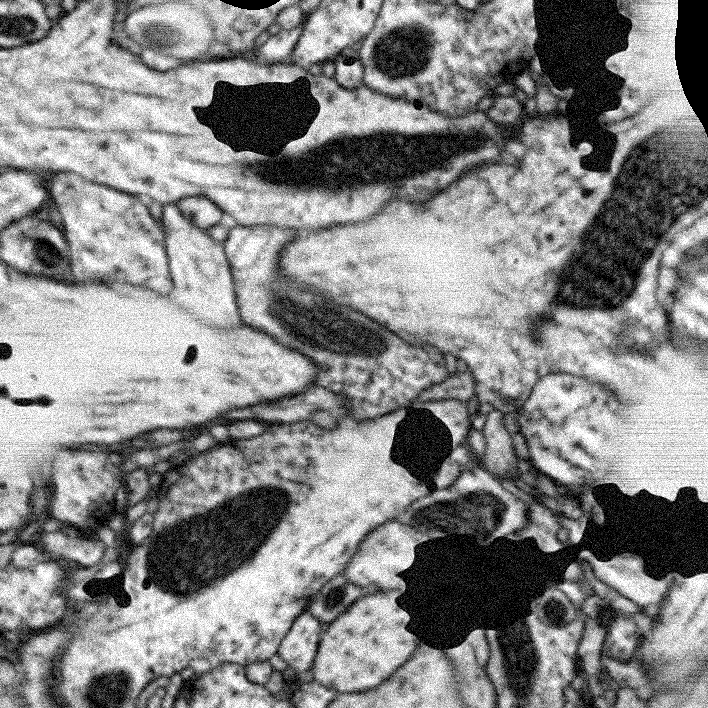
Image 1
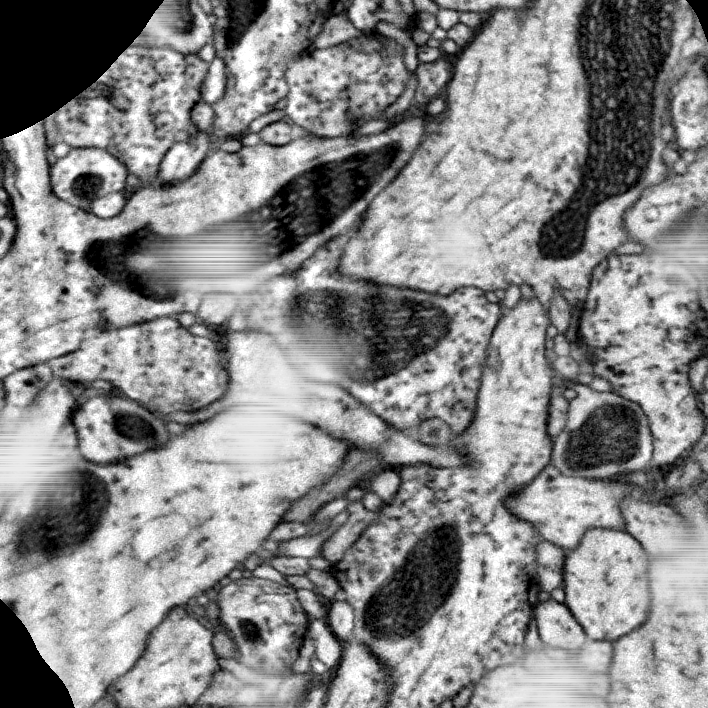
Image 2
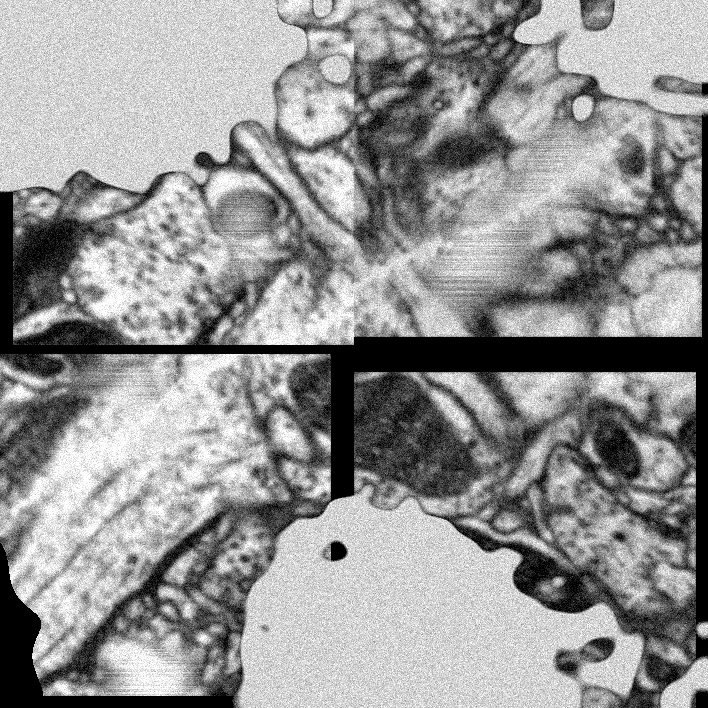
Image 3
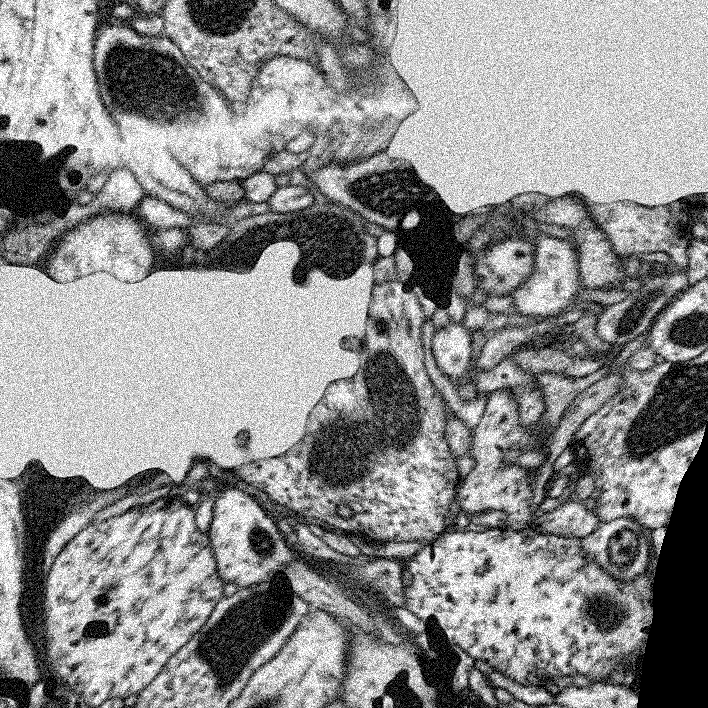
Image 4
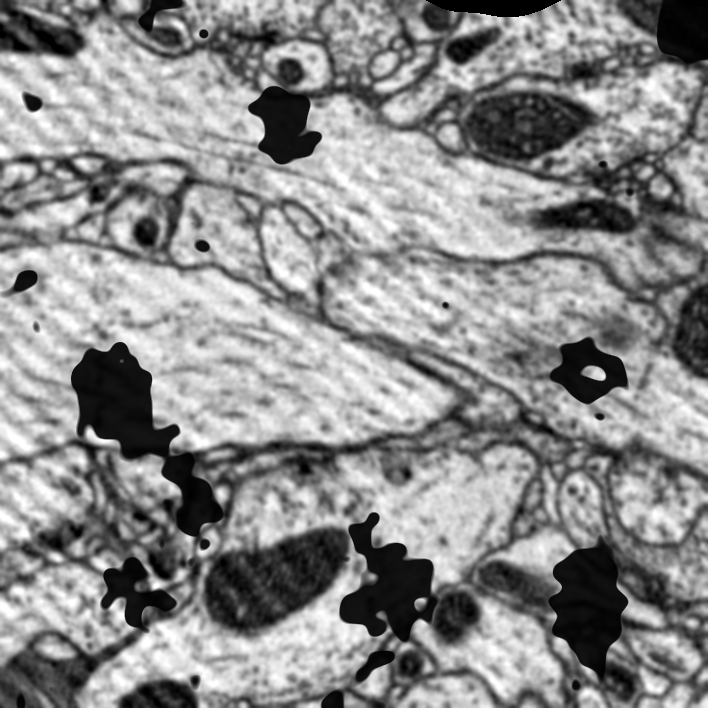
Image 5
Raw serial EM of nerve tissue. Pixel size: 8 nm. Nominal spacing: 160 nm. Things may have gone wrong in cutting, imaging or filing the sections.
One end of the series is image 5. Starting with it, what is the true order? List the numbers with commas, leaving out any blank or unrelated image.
5, 1, 2, 3, 4

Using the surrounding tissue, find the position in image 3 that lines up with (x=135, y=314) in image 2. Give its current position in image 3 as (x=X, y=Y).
(x=580, y=553)

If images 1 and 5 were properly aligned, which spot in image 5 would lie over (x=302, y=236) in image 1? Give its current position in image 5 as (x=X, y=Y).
(x=397, y=266)

